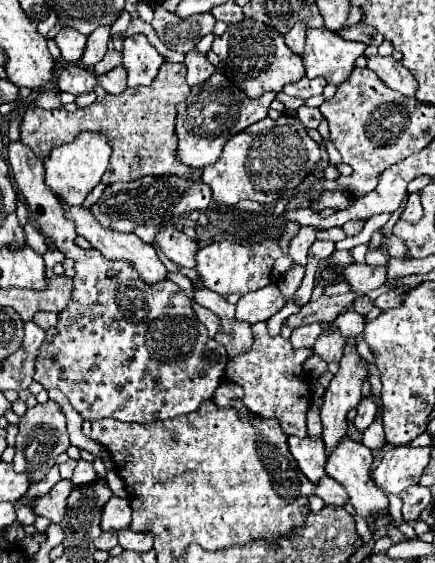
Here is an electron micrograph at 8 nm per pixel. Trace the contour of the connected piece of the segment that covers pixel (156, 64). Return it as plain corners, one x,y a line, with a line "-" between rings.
144,34
126,36
122,40
122,66
128,72
128,86
138,88
152,84
164,58
148,42

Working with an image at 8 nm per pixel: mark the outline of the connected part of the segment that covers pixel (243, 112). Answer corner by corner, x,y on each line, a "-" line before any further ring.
220,72
212,74
210,80
206,80
200,86
194,86
192,94
178,106
176,116
178,160
194,168
214,164
216,160
220,160
222,148
230,136
242,132
250,124
268,116
268,106
274,100
274,96
276,92
266,92
262,98
252,100
240,88
230,84
224,74

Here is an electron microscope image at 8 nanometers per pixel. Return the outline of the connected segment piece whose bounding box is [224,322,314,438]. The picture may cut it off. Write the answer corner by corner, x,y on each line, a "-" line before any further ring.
258,322
252,326
254,330
254,346
248,354
236,356
226,364
224,380
232,380
244,388
244,404
250,412
262,418
276,418
284,430
284,434
294,434
298,438
306,436
306,410
310,406
310,388
308,374
302,370
302,362
314,352
308,348
294,350
290,340
282,336
270,336
266,330
266,322

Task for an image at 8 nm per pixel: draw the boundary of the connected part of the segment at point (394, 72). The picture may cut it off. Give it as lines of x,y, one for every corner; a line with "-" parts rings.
374,56
368,58
368,68
378,74
378,78
392,90
404,94
404,96
414,96
416,94
416,80
408,72
408,68
402,66
402,62
396,62
392,56

